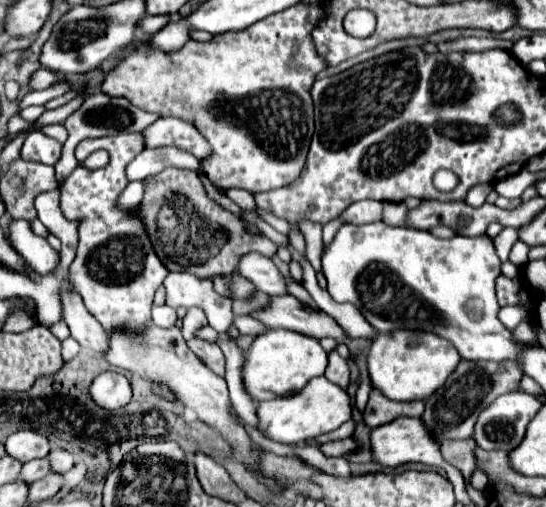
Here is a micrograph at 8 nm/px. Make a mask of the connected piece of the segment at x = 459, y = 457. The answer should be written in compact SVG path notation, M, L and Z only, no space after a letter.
M446 440L440 446L442 458L452 464L454 468L460 470L460 474L464 476L464 480L470 480L472 472L474 472L474 452L476 442L474 440Z

